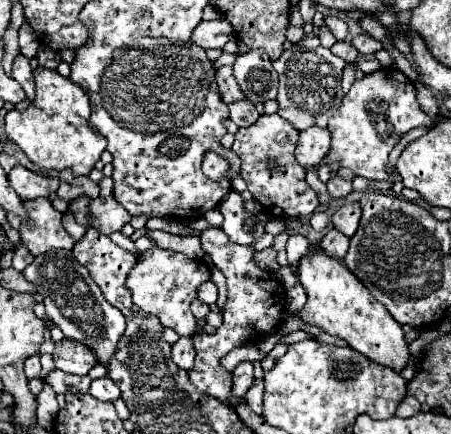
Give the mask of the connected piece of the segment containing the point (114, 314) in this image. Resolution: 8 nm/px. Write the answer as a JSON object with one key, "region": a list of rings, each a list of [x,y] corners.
{"region":[[[50,250],[46,254],[40,254],[24,270],[24,276],[38,288],[42,304],[46,306],[46,316],[66,334],[66,338],[80,340],[82,344],[96,352],[98,362],[108,364],[116,350],[118,338],[126,328],[126,318],[118,308],[106,302],[100,288],[90,278],[88,270],[74,260],[72,252]]]}

